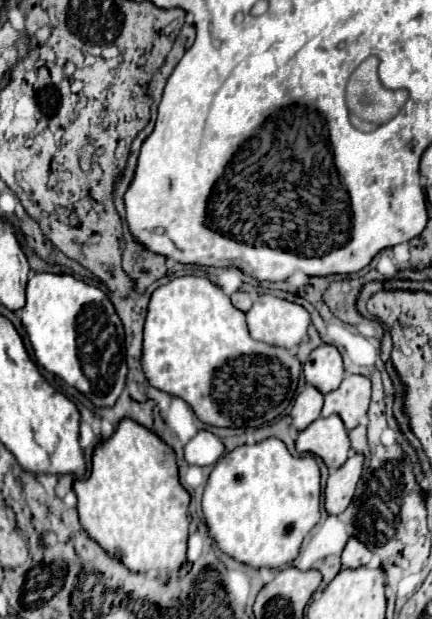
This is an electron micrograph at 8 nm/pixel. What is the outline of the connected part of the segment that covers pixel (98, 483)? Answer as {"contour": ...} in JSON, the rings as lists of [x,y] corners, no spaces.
{"contour":[[[123,417],[113,435],[99,441],[91,463],[91,475],[73,483],[79,521],[87,533],[131,571],[177,571],[187,553],[187,507],[191,497],[179,483],[175,449],[155,431]]]}

